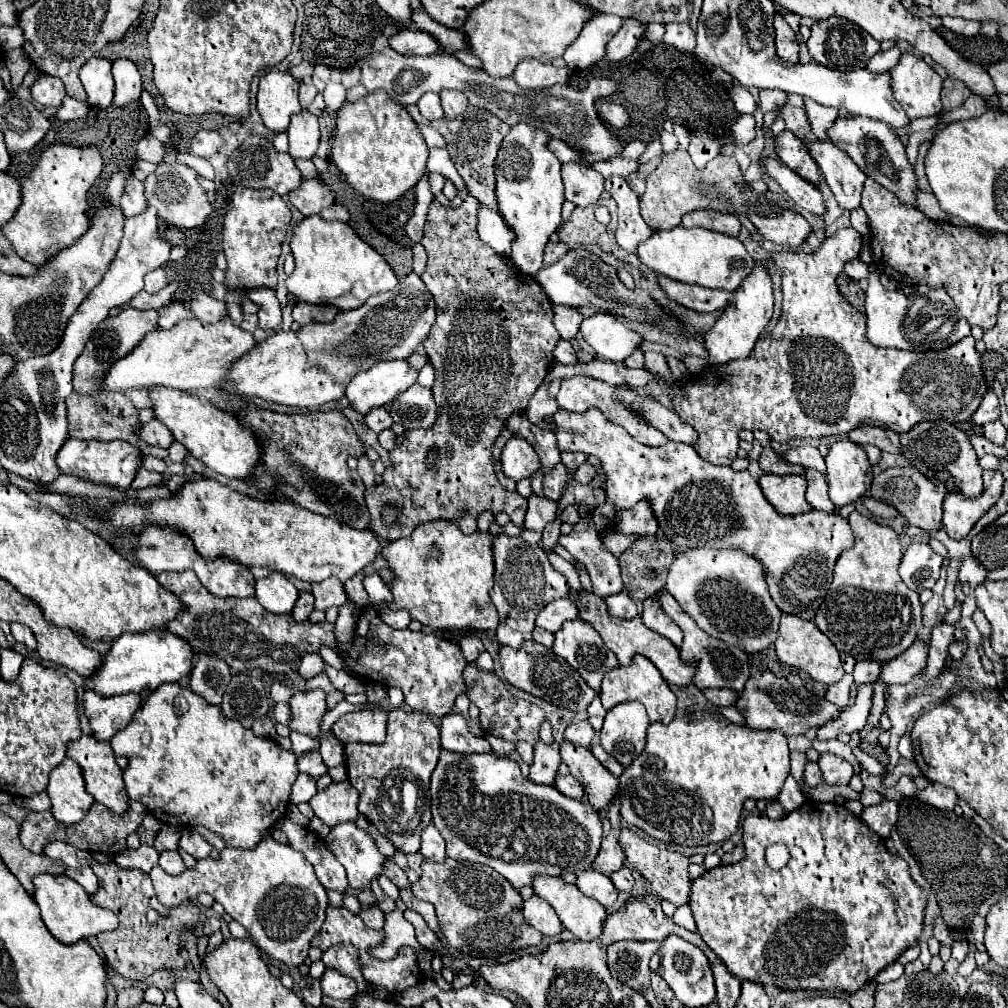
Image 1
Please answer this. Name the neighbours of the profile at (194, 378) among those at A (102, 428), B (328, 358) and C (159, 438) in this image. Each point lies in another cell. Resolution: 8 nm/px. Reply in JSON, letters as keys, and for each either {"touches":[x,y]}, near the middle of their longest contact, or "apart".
{"A":{"touches":[113,391]},"B":{"touches":[234,362]},"C":"apart"}

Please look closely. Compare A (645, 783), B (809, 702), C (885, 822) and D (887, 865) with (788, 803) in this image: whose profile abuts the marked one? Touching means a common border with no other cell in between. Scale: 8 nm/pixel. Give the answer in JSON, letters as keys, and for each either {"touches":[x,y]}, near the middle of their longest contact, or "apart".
{"A":{"touches":[782,787]},"B":"apart","C":"apart","D":{"touches":[798,808]}}

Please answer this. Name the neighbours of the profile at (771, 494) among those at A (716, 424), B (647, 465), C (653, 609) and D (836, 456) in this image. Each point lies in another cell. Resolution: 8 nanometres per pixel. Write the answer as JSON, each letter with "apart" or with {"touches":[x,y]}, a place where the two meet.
{"A":"apart","B":{"touches":[772,505]},"C":"apart","D":"apart"}

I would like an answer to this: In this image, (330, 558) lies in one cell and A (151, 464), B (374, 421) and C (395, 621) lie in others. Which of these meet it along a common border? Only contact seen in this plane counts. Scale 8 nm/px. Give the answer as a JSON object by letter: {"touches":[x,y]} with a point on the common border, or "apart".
{"A":"apart","B":"apart","C":"apart"}

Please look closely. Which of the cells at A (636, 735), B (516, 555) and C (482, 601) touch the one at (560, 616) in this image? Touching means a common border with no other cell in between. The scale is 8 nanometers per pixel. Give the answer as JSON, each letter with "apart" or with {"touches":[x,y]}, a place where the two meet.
{"A":"apart","B":{"touches":[546,605]},"C":"apart"}

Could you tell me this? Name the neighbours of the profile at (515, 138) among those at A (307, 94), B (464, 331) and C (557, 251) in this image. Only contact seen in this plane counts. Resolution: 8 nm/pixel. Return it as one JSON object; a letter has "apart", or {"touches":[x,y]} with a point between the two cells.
{"A":"apart","B":{"touches":[519,269]},"C":{"touches":[543,252]}}

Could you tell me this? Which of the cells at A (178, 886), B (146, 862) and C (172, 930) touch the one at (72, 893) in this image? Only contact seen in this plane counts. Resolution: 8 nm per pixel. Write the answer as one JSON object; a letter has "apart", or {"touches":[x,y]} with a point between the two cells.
{"A":"apart","B":"apart","C":{"touches":[110,911]}}

